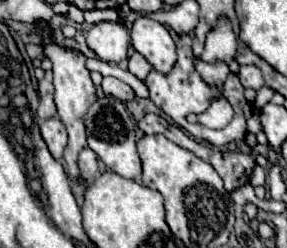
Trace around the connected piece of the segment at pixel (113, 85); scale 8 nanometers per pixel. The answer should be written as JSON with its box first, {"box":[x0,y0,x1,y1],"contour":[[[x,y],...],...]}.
{"box":[102,78,136,102],"contour":[[[104,78],[102,80],[102,90],[104,90],[106,96],[112,96],[112,98],[116,98],[120,102],[132,102],[136,98],[134,90],[128,84],[124,84],[124,82],[116,80],[116,78]]]}

